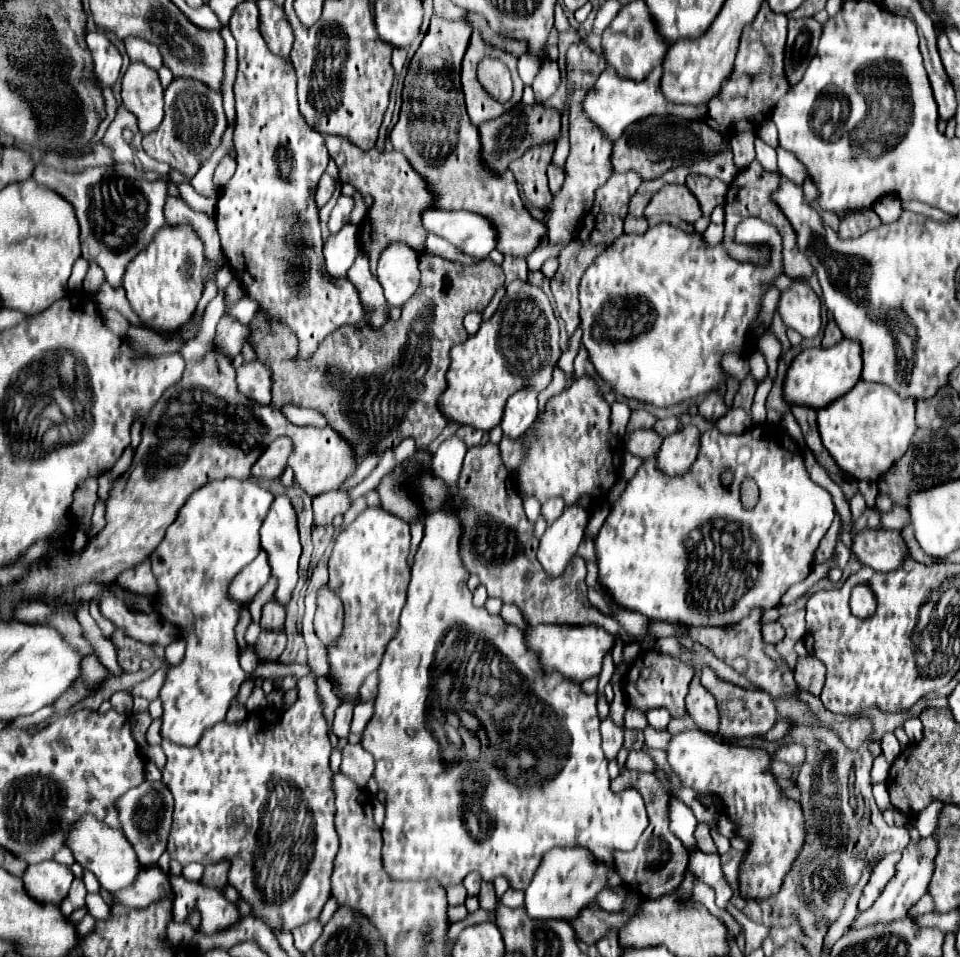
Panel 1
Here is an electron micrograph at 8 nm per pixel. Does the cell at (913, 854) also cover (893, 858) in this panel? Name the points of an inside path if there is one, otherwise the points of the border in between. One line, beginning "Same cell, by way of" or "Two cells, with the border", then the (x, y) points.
Two cells, with the border (859, 911), (869, 909), (883, 893), (887, 884), (897, 875), (897, 864), (902, 858), (902, 852)

